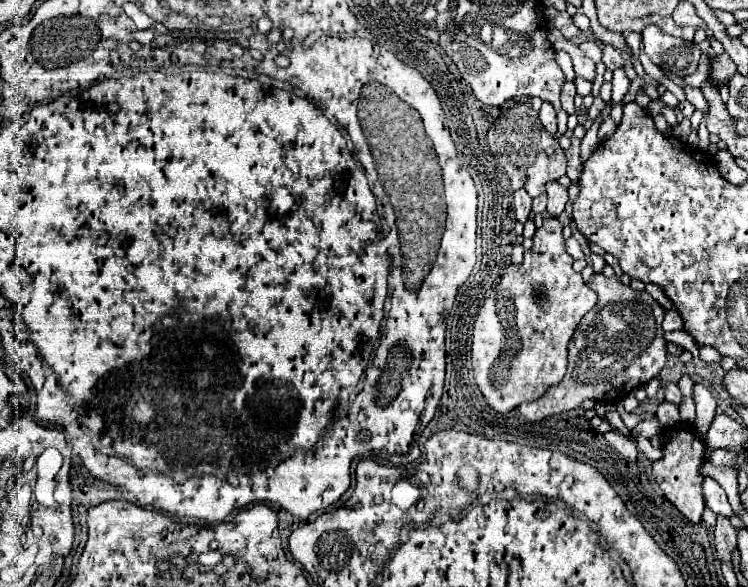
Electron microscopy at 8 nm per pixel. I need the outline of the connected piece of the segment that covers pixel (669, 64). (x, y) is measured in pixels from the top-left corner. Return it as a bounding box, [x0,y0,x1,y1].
[642,26,700,76]

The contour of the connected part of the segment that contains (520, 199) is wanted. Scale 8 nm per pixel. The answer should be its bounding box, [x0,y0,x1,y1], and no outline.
[514,190,532,224]

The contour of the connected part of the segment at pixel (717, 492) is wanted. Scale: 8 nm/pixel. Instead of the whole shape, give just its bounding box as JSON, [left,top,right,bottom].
[704,478,732,516]

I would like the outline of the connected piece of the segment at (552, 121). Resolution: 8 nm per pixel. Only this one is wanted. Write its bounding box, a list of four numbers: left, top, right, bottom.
[540,102,556,136]

